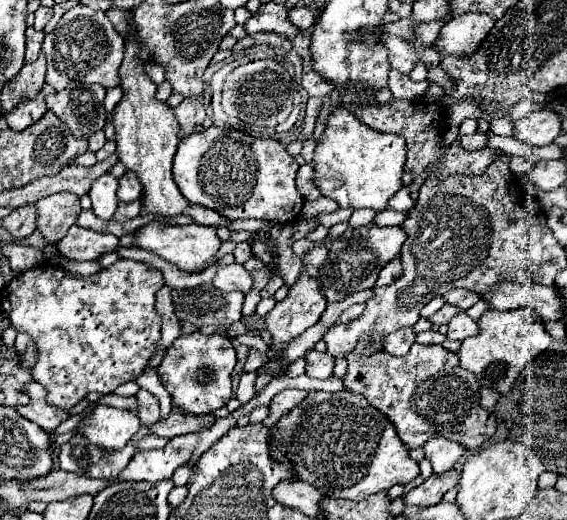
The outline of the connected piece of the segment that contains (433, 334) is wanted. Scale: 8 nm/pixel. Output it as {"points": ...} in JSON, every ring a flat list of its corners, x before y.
{"points":[[425,331,417,335,417,343,421,345,439,345,445,341,445,335,441,335,439,331]]}

